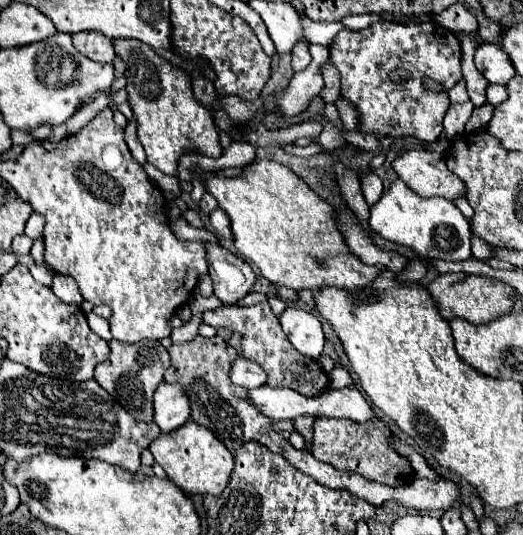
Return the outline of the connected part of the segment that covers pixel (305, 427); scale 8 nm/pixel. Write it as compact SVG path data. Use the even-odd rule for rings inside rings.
M295 417L293 419L293 427L295 427L295 431L299 433L299 435L303 435L303 439L305 439L305 447L303 449L307 449L309 453L311 453L311 425L315 423L315 417Z

